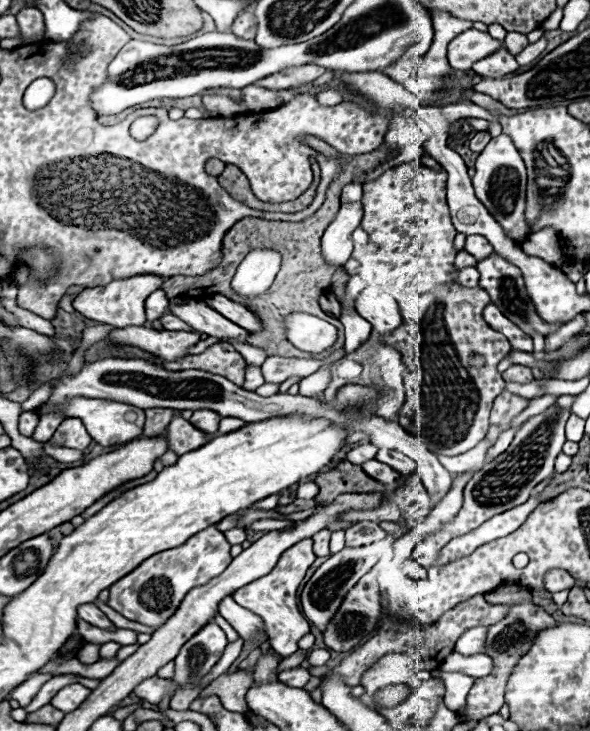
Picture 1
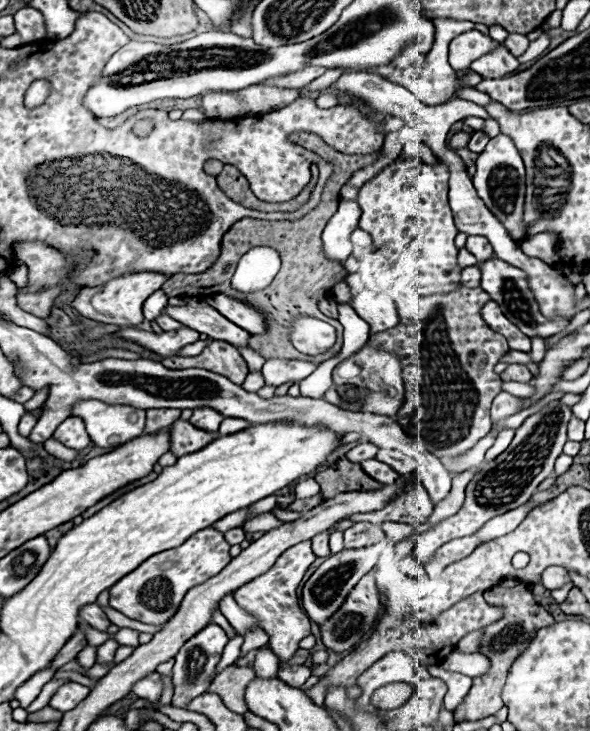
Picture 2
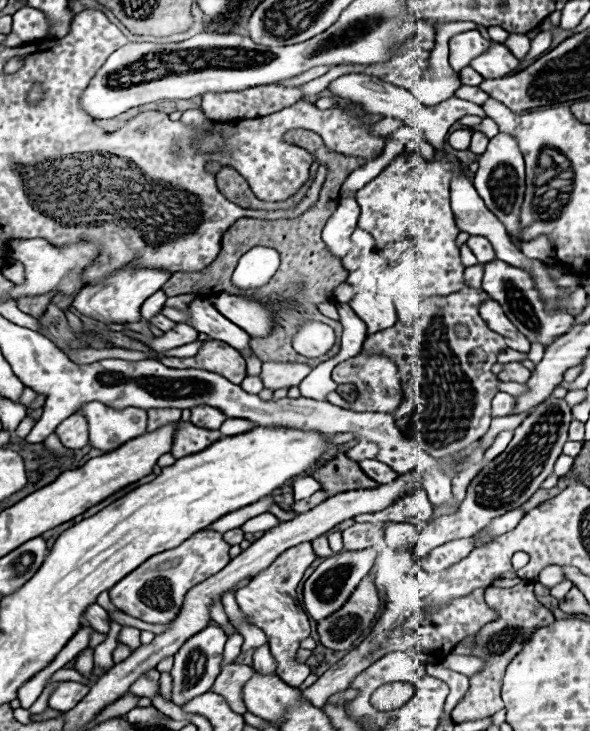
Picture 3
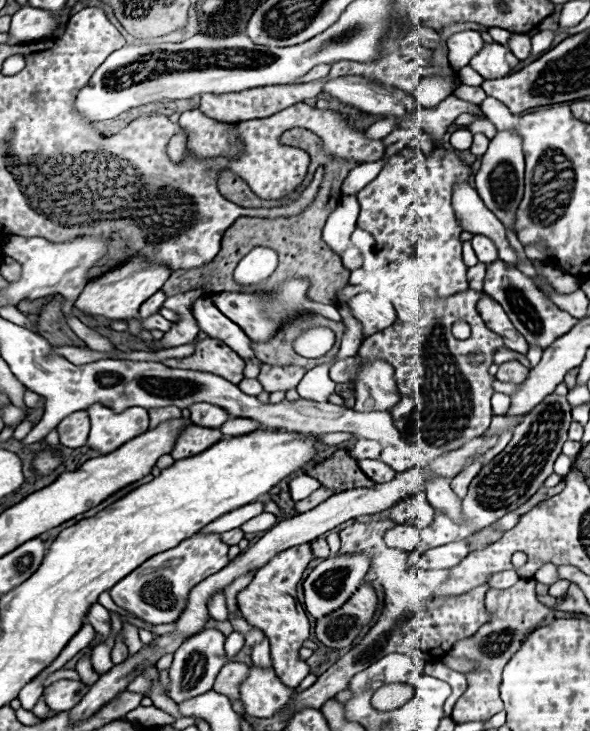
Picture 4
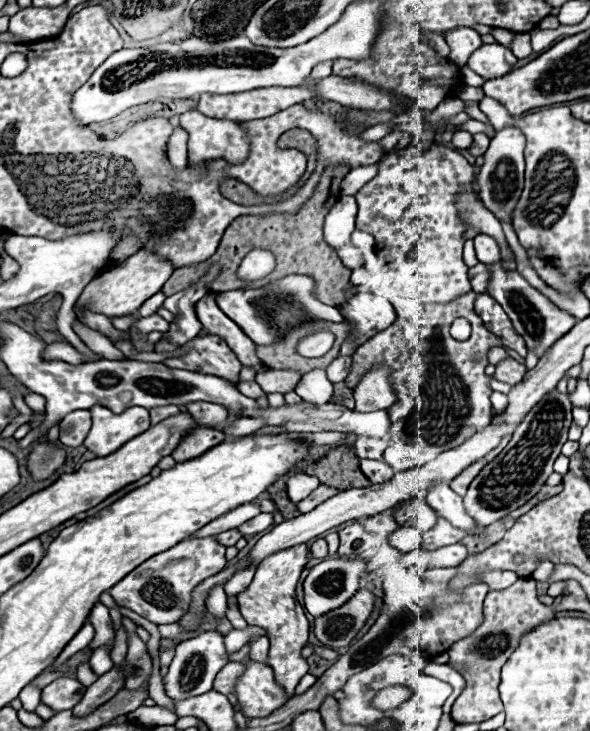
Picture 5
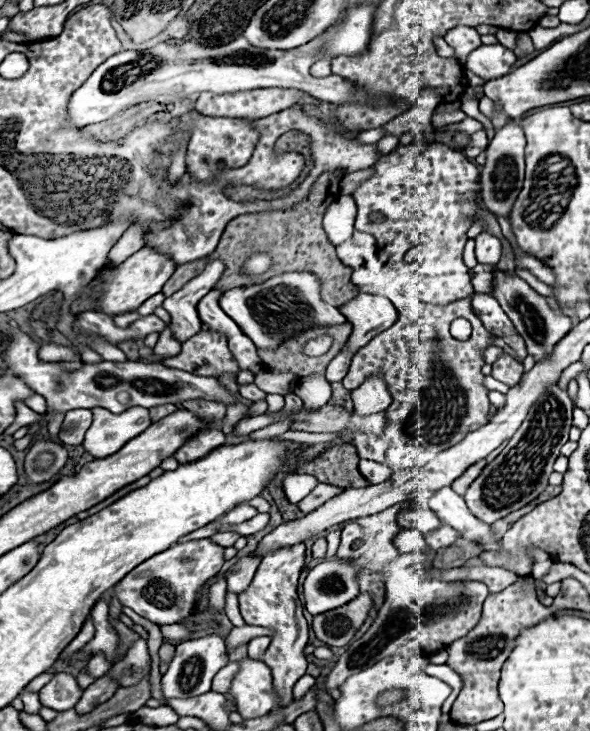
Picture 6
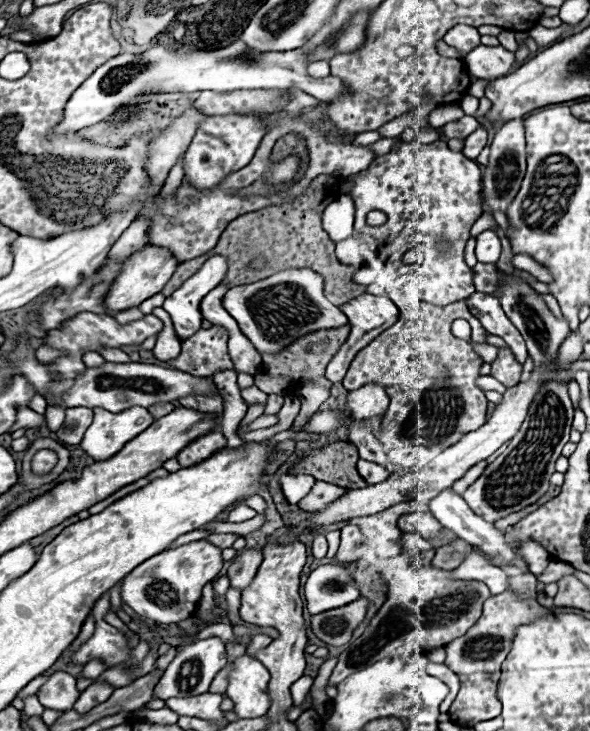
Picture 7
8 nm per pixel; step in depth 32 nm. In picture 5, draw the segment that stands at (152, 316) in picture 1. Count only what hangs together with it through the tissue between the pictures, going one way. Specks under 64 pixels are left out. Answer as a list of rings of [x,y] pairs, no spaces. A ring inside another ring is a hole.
[[[158,292],[158,294],[154,294],[152,298],[148,298],[140,308],[138,308],[138,314],[140,316],[152,316],[160,306],[162,306],[162,302],[164,302],[164,294],[162,292]]]

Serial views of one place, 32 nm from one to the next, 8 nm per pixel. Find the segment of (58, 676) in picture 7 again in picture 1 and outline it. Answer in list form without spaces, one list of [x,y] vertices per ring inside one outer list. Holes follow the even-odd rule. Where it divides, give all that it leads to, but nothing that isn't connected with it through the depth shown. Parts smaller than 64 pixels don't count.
[[[68,684],[64,686],[54,698],[50,704],[54,704],[54,708],[62,710],[62,712],[72,712],[76,710],[84,700],[86,696],[90,694],[88,688],[84,688],[82,684]]]

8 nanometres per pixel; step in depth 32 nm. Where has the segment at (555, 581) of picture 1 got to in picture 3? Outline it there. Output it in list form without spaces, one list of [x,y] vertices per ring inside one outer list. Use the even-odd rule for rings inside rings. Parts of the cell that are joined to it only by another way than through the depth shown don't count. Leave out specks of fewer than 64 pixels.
[[[546,566],[546,568],[538,574],[538,582],[544,584],[544,586],[548,586],[548,588],[556,586],[556,584],[562,582],[562,580],[566,580],[566,578],[562,576],[562,568],[560,568],[560,566]]]

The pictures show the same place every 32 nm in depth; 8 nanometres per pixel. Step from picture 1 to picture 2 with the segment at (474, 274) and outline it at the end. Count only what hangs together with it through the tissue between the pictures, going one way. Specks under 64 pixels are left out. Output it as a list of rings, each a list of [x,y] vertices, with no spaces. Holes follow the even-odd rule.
[[[468,266],[462,270],[462,284],[468,288],[476,288],[478,280],[480,280],[480,268],[478,266]]]

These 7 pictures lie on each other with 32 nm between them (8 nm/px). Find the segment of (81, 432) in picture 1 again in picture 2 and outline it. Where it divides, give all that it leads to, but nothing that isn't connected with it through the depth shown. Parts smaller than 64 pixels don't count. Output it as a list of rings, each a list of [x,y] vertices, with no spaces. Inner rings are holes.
[[[70,416],[66,418],[54,432],[54,438],[58,442],[62,442],[64,446],[68,448],[74,448],[74,450],[82,450],[90,444],[90,436],[86,432],[86,424],[80,416]]]

